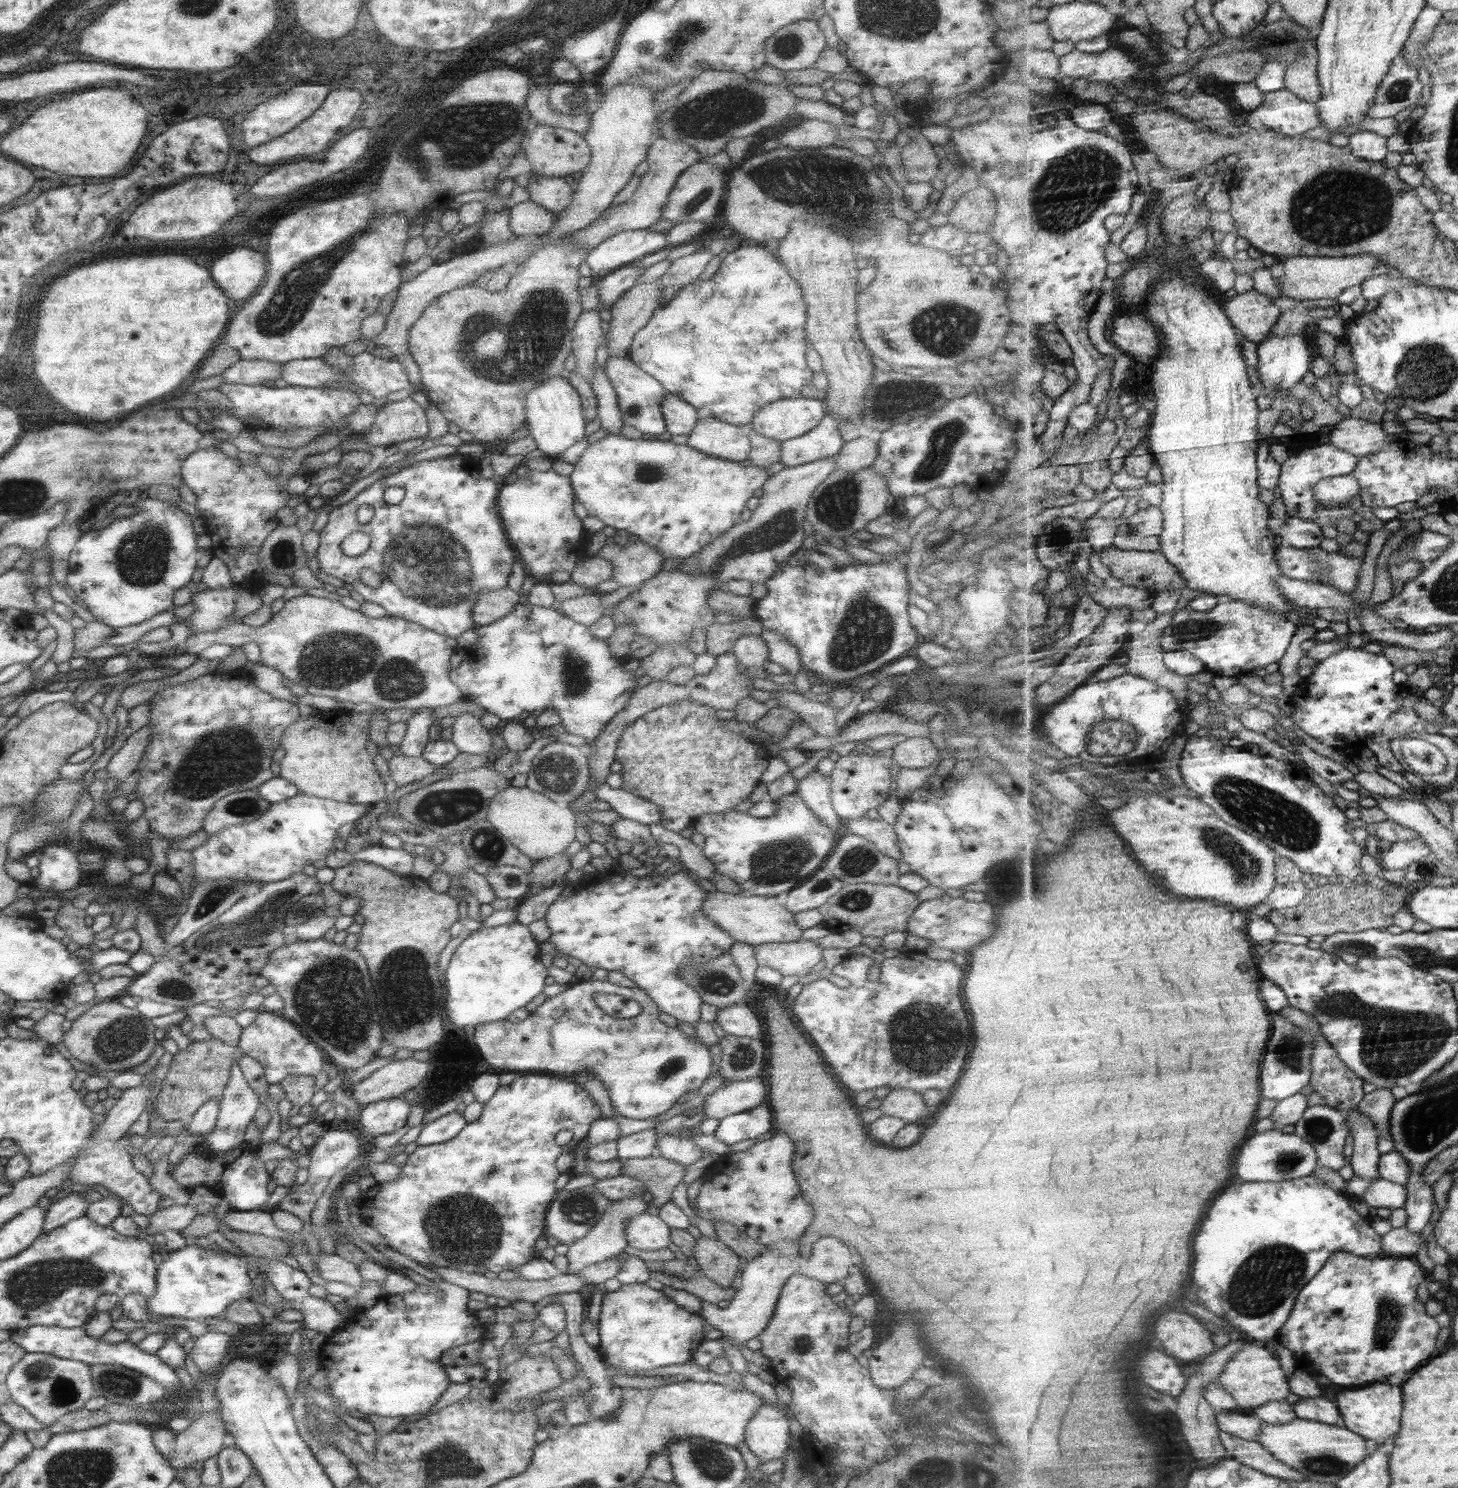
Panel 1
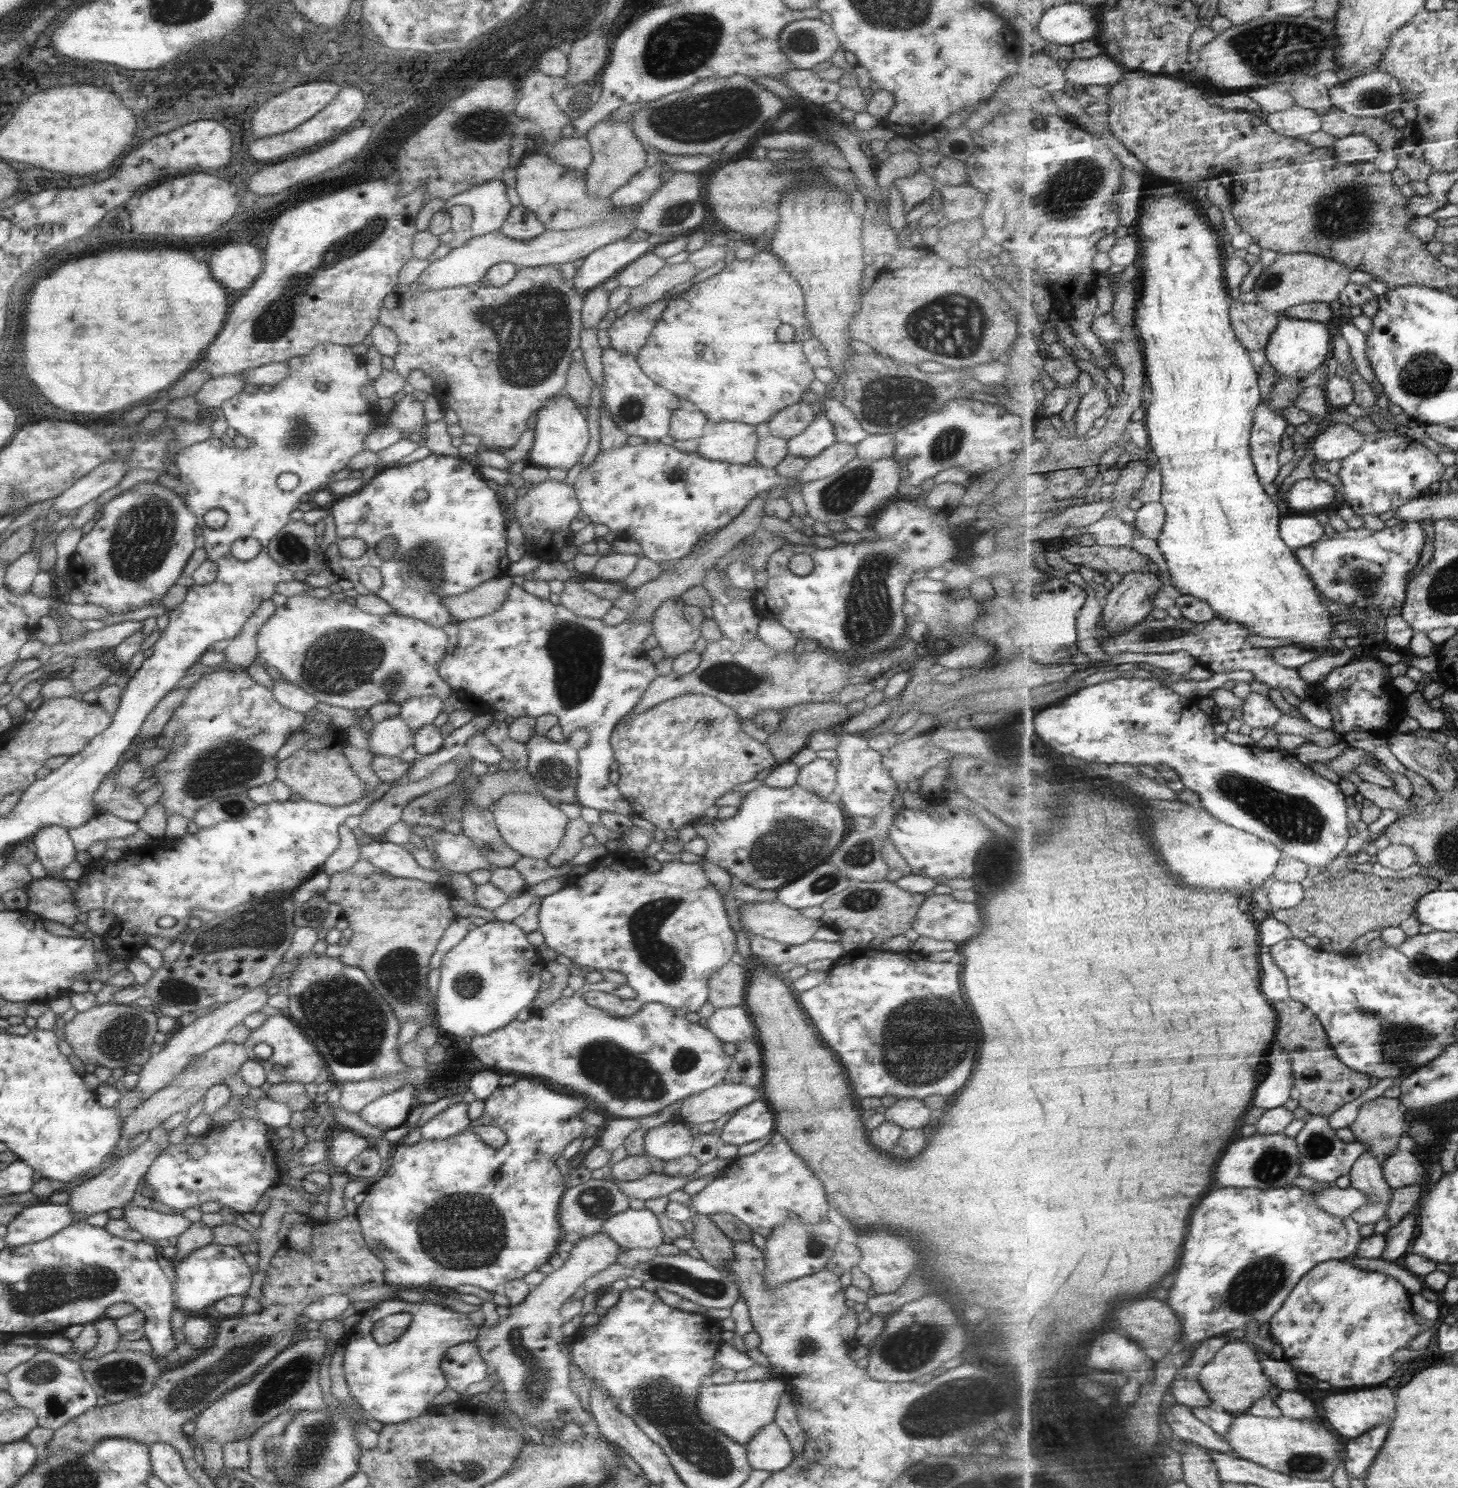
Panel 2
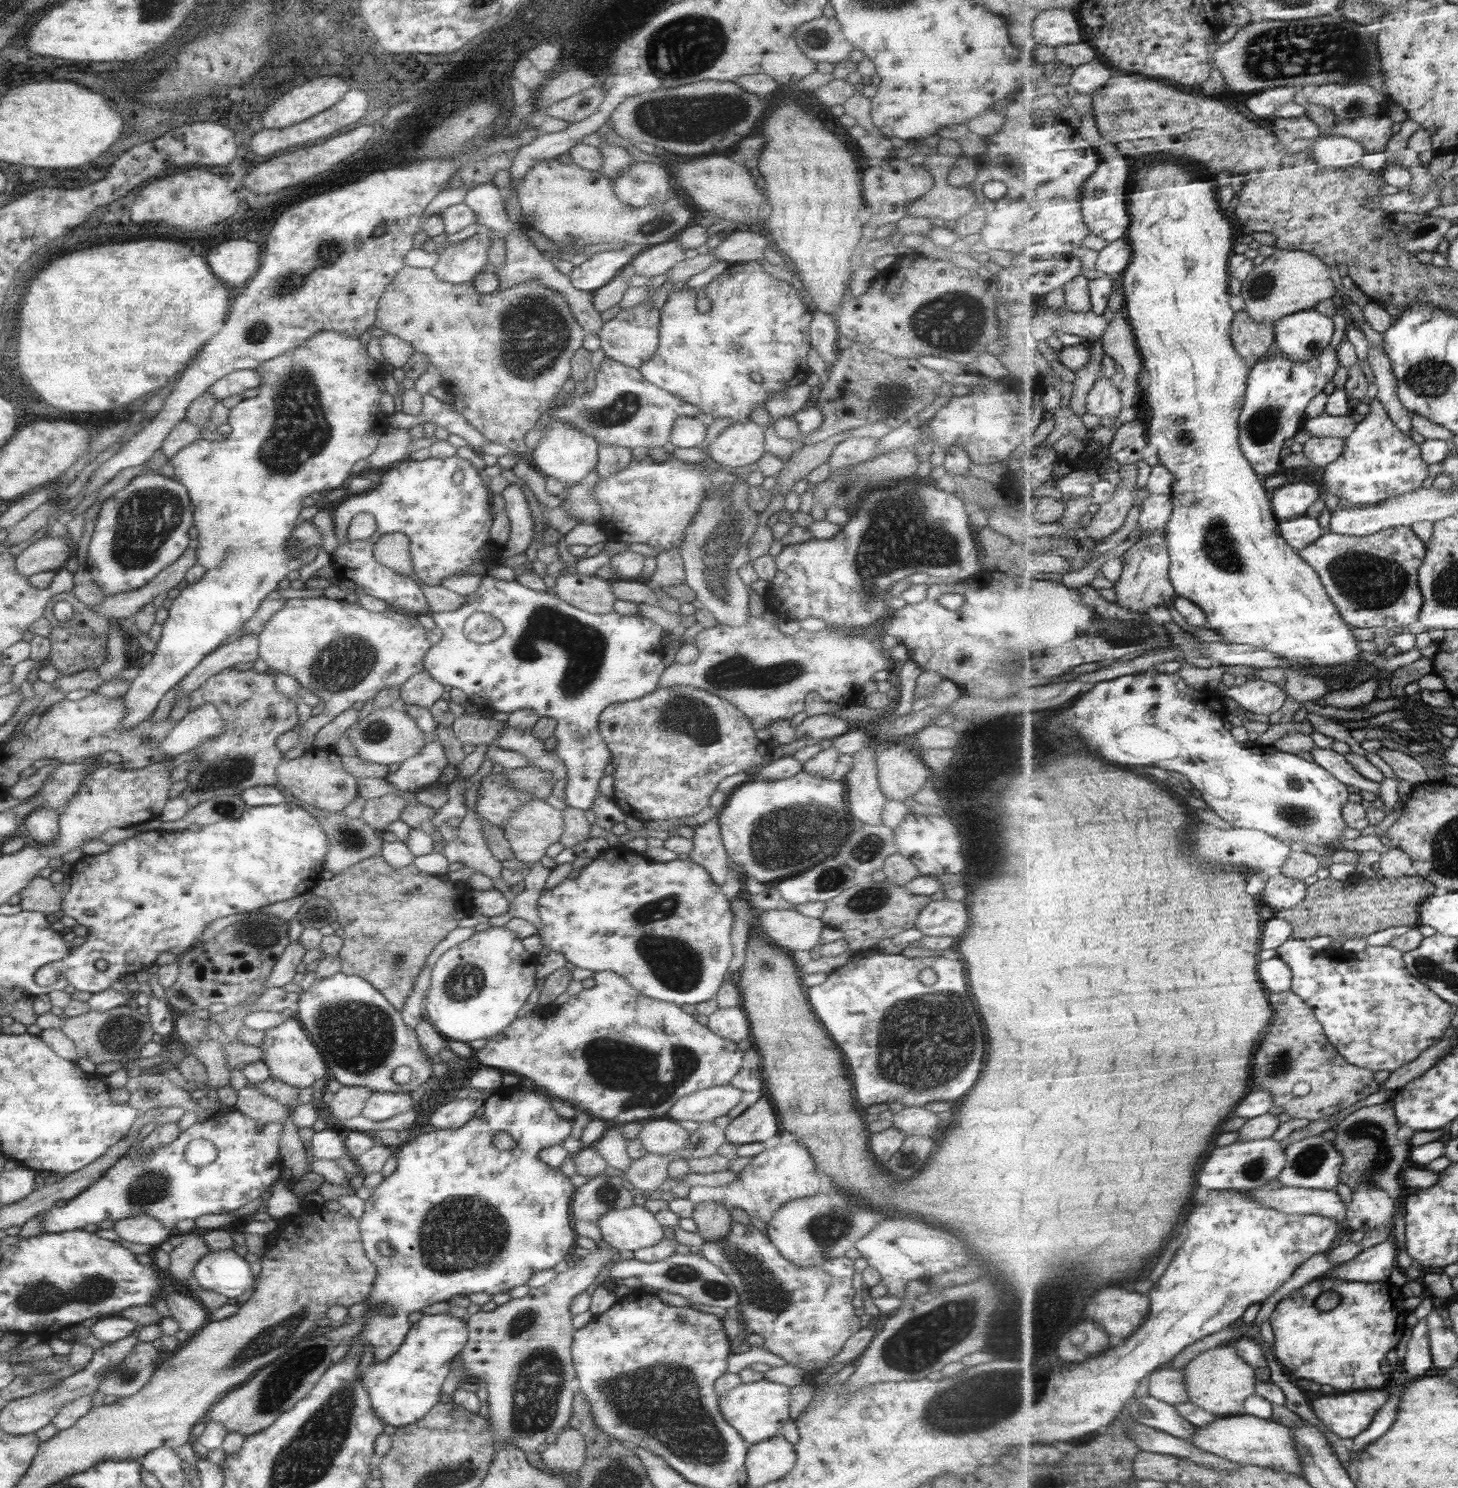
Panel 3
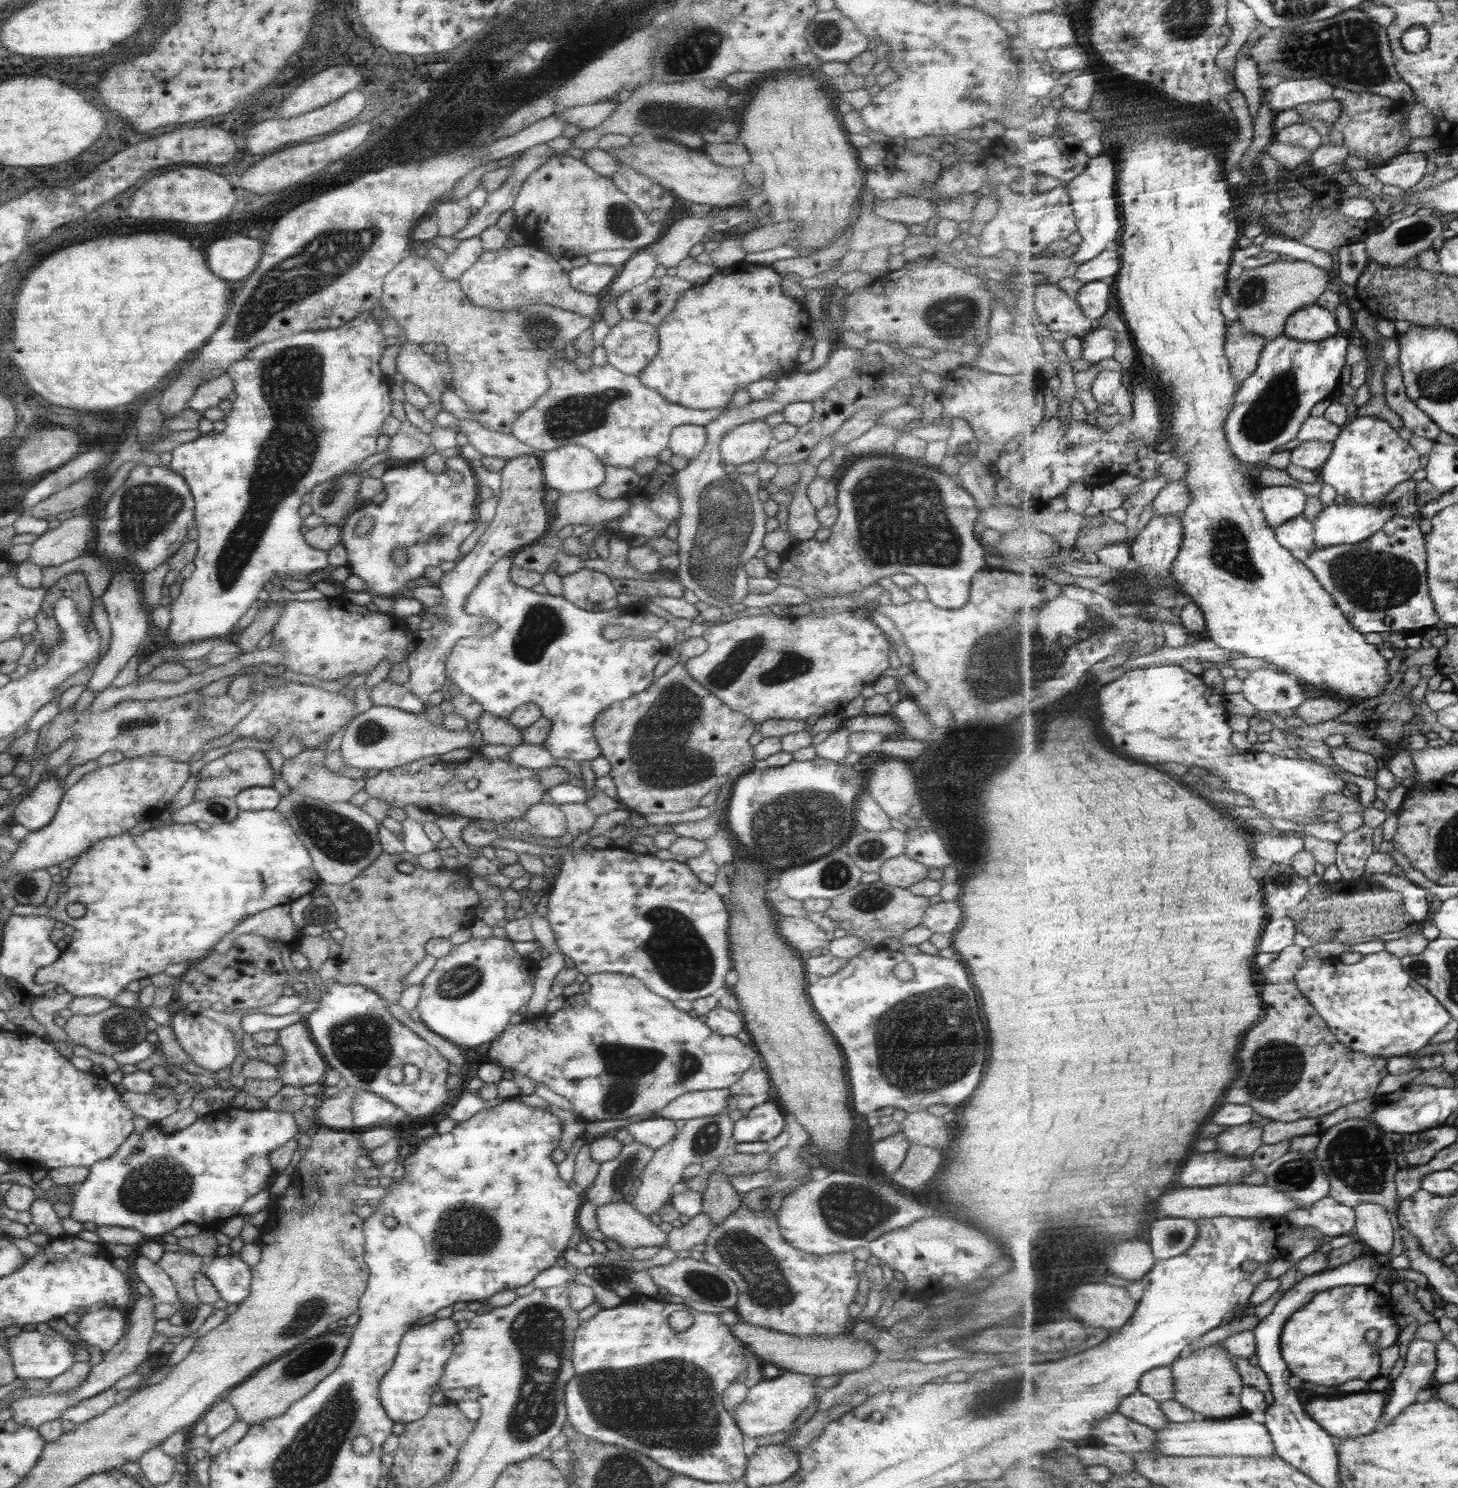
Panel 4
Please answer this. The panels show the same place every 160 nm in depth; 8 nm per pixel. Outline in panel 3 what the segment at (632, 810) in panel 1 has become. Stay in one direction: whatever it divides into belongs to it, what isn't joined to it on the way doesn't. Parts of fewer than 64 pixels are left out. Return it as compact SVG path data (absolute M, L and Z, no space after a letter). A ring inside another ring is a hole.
M481 575L481 583L475 591L465 595L464 603L451 612L429 612L430 616L435 624L435 627L441 629L441 637L437 644L431 645L427 650L427 653L423 656L423 669L425 673L433 679L434 682L441 684L443 687L457 688L465 694L467 701L471 705L475 705L479 710L490 710L491 712L513 712L513 711L533 711L537 716L546 716L547 718L553 718L556 725L554 726L554 733L552 736L557 738L557 746L553 749L553 754L557 756L557 760L561 760L563 766L565 766L566 784L563 788L565 794L565 800L567 807L576 808L577 810L586 811L590 808L591 803L598 797L599 789L597 789L597 782L599 778L603 778L603 770L605 766L611 761L611 753L603 742L603 739L599 736L597 728L599 713L614 703L623 703L631 700L637 700L641 696L645 697L656 689L657 682L659 682L659 675L665 669L663 666L663 647L660 644L660 637L662 635L662 628L645 618L641 618L639 615L632 616L620 616L615 611L611 610L607 614L603 613L588 613L578 608L559 600L557 596L550 595L545 592L538 592L525 588L517 582L507 582L504 580L495 579L489 575ZM473 612L485 612L489 616L496 618L503 625L503 634L493 639L493 642L488 644L474 644L467 642L462 634L462 627L464 621L473 614ZM583 736L581 741L577 741L577 737Z

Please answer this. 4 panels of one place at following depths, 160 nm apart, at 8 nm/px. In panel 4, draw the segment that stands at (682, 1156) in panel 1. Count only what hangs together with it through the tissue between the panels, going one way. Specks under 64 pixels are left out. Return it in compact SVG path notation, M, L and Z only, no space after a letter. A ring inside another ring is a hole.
M656 1116L643 1117L627 1127L615 1130L615 1133L619 1130L624 1130L632 1136L634 1142L639 1142L653 1151L669 1142L676 1132L673 1121Z

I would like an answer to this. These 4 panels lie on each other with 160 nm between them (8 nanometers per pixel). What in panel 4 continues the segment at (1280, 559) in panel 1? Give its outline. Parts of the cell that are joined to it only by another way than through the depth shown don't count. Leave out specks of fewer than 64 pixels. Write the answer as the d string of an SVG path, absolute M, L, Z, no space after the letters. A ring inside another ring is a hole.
M1396 514L1373 536L1357 544L1316 547L1304 563L1318 577L1323 588L1334 596L1335 602L1346 613L1351 625L1363 634L1373 632L1388 634L1394 631L1404 635L1425 634L1433 631L1433 626L1441 621L1441 617L1436 613L1435 601L1431 598L1428 584L1426 534L1419 528L1419 522L1414 518Z

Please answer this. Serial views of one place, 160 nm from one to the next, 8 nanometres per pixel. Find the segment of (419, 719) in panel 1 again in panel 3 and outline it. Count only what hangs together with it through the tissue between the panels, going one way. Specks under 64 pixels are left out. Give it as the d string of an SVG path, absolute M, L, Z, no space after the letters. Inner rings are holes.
M425 670L413 676L399 688L398 705L413 705L421 709L429 709L440 700L443 686L434 682Z

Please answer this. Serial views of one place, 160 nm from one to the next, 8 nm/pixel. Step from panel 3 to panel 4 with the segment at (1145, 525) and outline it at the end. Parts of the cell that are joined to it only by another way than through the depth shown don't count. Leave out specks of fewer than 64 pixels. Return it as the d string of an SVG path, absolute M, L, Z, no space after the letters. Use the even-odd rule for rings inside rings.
M1185 480L1168 483L1152 500L1153 515L1175 515L1184 511L1191 502L1190 488Z

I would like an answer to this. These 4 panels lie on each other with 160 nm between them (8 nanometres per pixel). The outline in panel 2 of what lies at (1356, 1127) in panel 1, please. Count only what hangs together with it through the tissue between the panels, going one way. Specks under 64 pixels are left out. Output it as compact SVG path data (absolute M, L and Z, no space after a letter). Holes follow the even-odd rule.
M1363 1153L1350 1174L1351 1186L1370 1196L1370 1203L1353 1212L1359 1224L1379 1222L1388 1212L1393 1188L1384 1176L1381 1160L1373 1153Z

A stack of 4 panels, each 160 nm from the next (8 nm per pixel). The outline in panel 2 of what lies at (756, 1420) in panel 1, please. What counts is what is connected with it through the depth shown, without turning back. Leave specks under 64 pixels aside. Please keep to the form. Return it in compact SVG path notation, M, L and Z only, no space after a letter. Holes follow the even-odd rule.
M774 1422L763 1425L747 1441L746 1459L753 1470L777 1472L793 1462L791 1447Z

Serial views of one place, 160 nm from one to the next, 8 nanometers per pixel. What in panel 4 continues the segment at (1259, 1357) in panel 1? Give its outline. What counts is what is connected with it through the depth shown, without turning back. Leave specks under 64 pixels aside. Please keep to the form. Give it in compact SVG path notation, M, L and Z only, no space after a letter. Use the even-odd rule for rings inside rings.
M1218 1344L1198 1348L1190 1355L1182 1355L1172 1365L1175 1380L1175 1400L1194 1410L1200 1418L1230 1419L1245 1415L1241 1393L1246 1385L1234 1357Z

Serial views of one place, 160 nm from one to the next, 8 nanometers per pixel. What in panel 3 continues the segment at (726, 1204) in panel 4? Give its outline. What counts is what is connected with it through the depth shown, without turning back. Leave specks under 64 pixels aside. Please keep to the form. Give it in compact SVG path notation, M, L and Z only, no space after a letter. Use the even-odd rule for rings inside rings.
M716 1202L696 1204L692 1210L691 1220L705 1243L721 1241L729 1232L732 1223L729 1210Z

